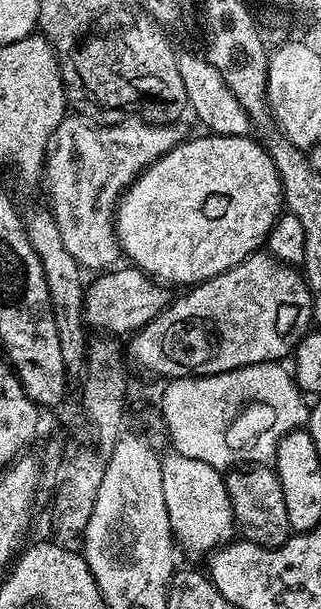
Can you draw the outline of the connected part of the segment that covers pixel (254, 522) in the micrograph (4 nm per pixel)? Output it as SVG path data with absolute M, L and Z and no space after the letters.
M242 465L227 470L224 478L228 497L232 501L234 526L245 542L273 549L290 540L292 532L288 521L288 505L284 505L284 489L273 466Z

